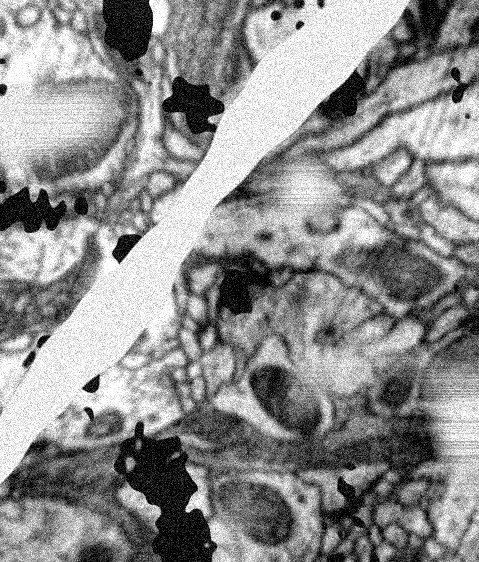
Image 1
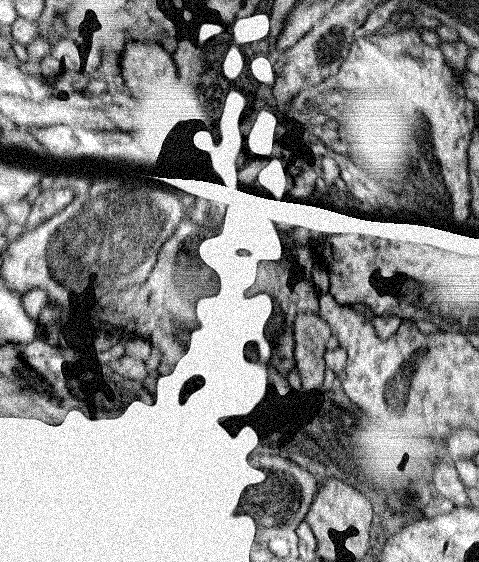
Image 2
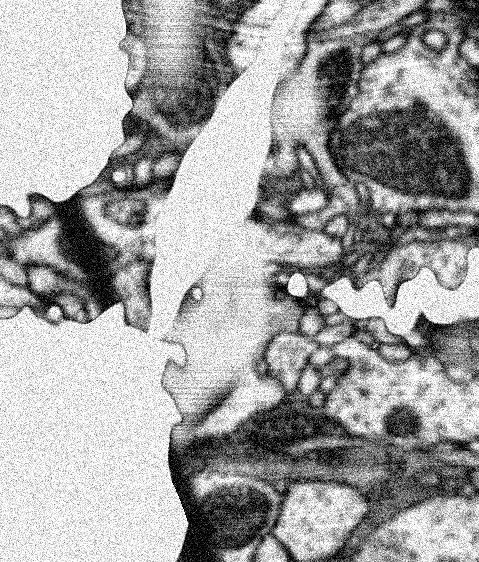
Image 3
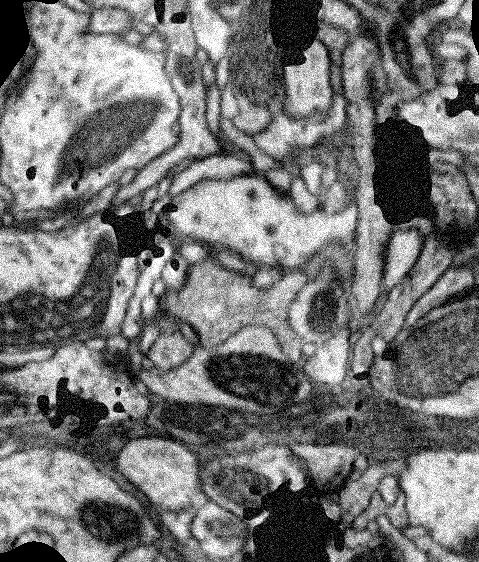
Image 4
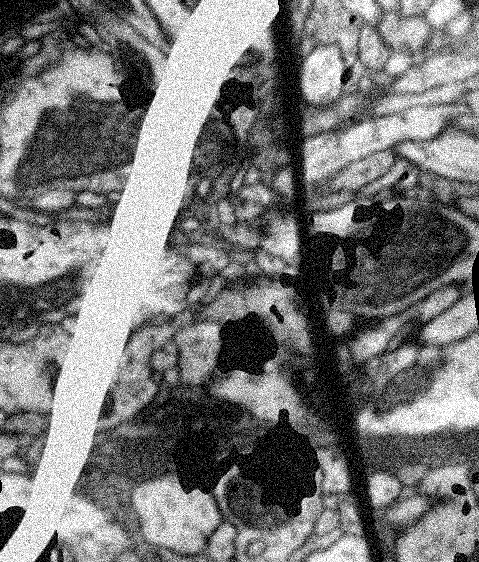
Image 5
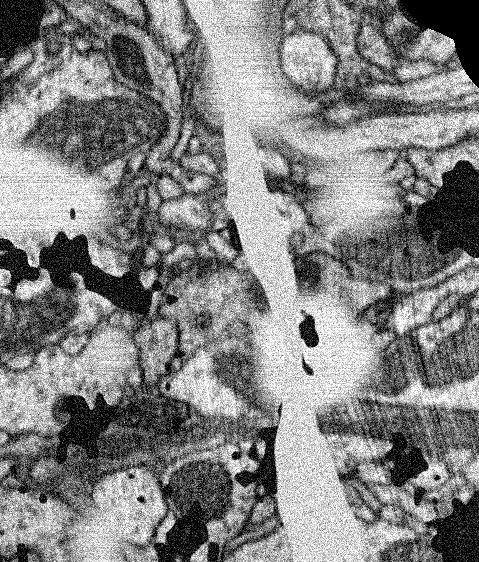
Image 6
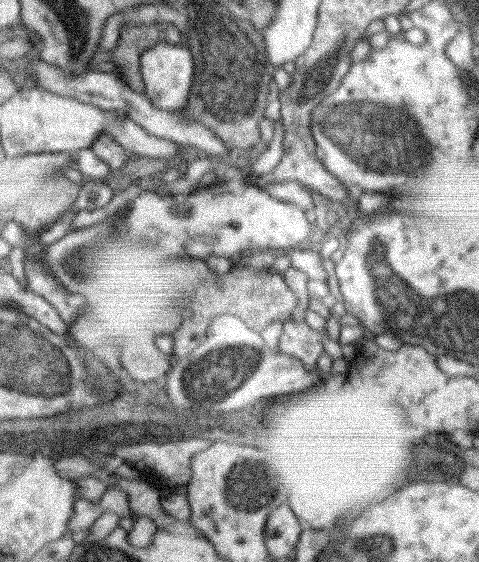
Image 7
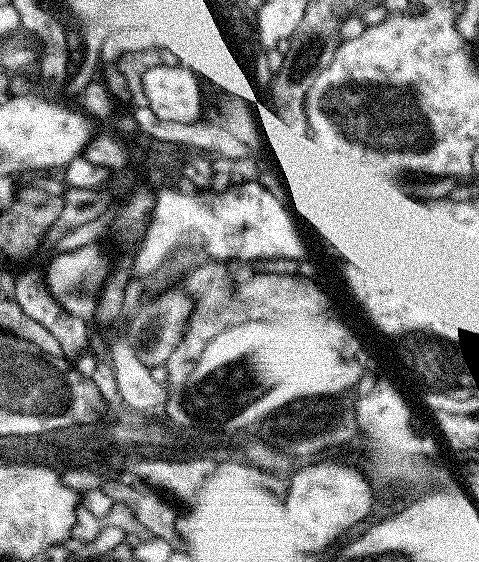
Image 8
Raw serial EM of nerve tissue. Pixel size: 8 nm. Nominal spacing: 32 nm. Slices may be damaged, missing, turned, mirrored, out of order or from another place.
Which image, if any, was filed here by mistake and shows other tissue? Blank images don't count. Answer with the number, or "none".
none

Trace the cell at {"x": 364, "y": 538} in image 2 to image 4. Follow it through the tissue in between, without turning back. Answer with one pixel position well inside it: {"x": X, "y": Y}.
{"x": 159, "y": 467}

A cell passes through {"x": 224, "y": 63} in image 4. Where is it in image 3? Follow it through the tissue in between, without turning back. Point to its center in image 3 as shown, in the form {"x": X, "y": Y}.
{"x": 304, "y": 158}

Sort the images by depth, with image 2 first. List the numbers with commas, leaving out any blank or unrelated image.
2, 5, 6, 3, 1, 7, 8, 4

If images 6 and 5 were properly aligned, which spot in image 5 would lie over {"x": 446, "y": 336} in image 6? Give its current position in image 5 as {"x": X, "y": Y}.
{"x": 395, "y": 367}

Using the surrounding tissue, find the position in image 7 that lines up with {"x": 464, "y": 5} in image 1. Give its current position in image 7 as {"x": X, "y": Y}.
{"x": 46, "y": 18}

